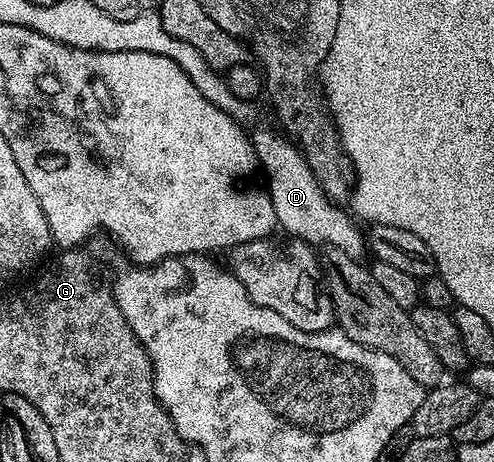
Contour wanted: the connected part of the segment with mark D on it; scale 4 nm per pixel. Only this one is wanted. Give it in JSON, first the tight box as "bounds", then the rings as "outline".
{"bounds":[253,130,365,259],"outline":[[[259,130],[253,134],[253,145],[255,160],[271,198],[278,229],[312,247],[340,250],[350,258],[362,259],[363,250],[365,254],[364,231],[355,227],[356,219],[350,213],[347,215],[343,208],[327,197],[299,147],[288,141],[282,133],[274,134],[271,130]]]}

